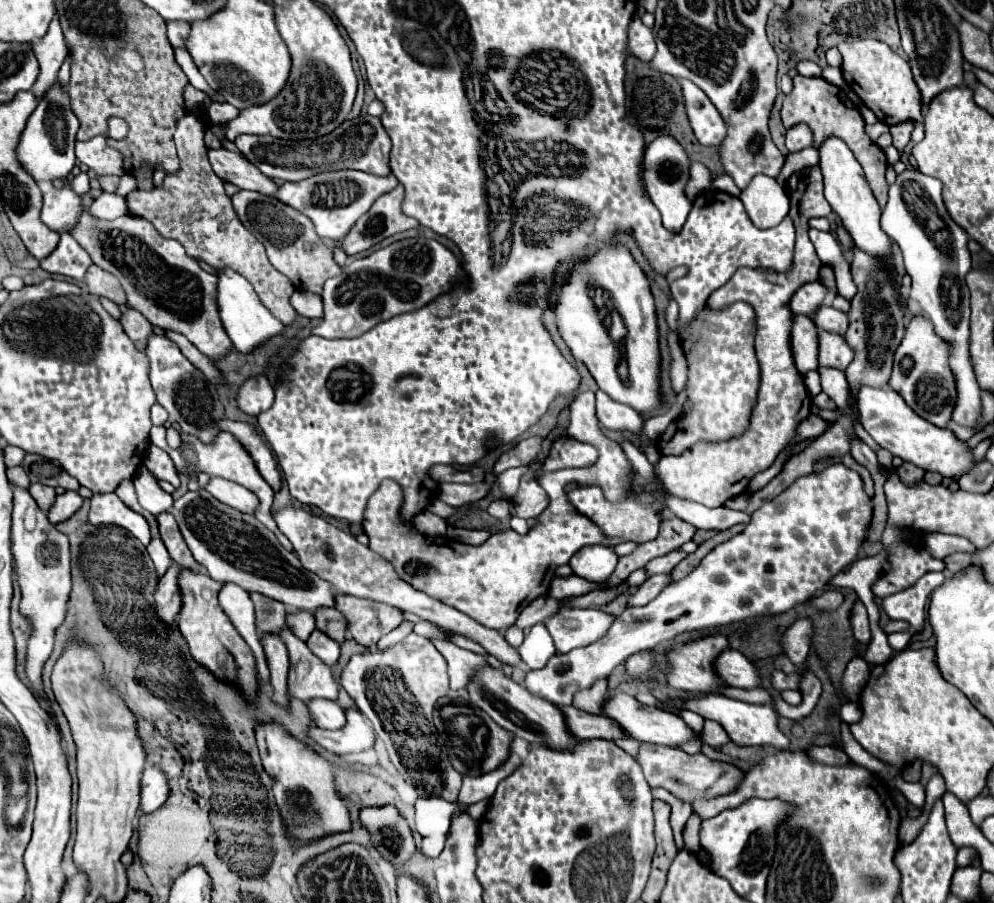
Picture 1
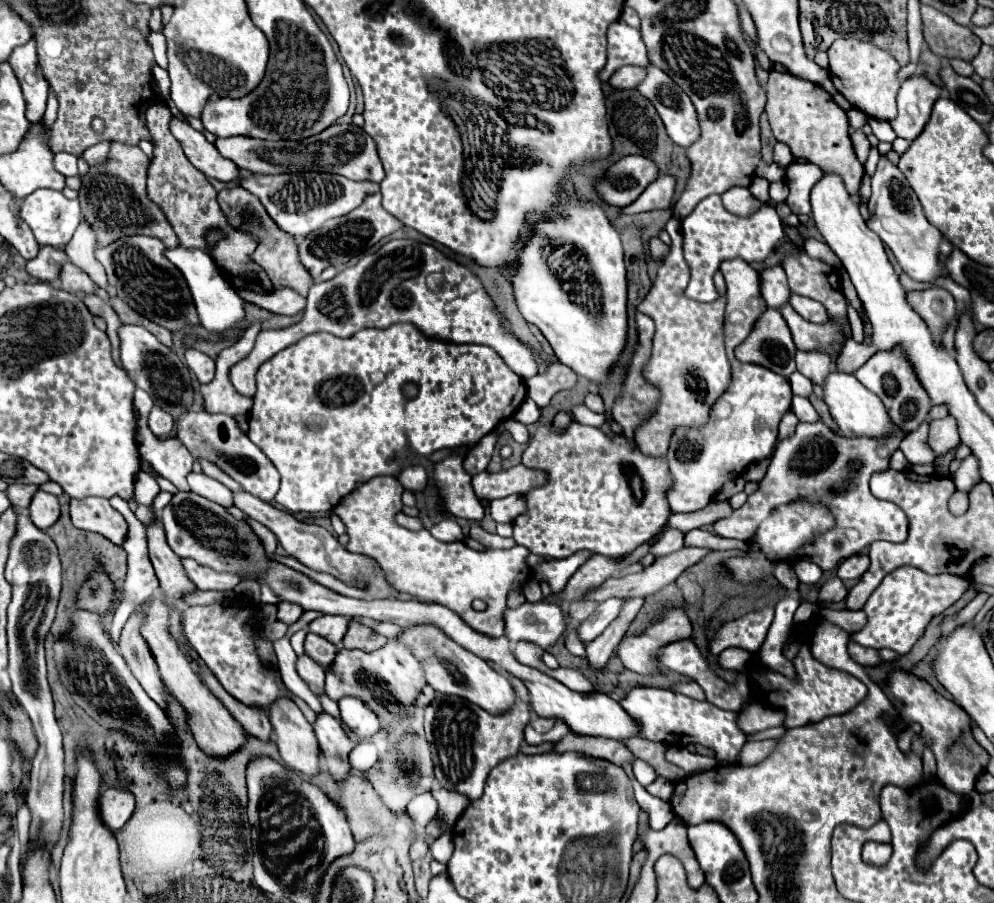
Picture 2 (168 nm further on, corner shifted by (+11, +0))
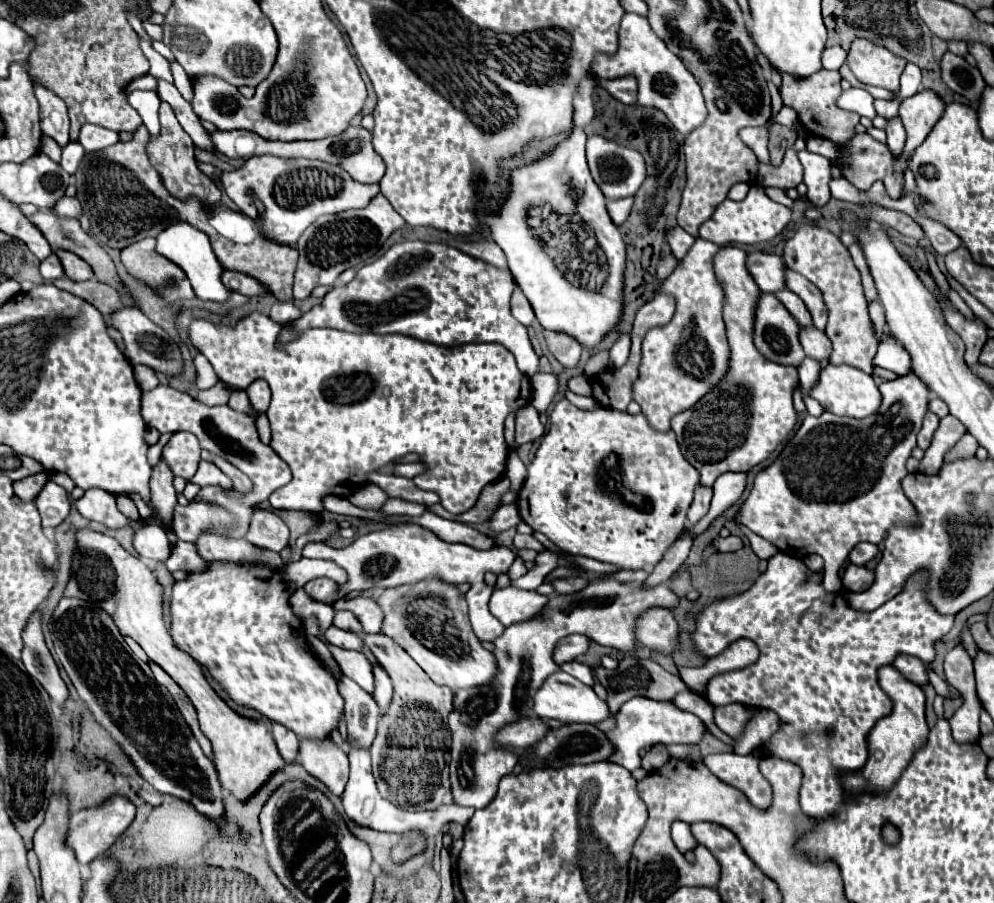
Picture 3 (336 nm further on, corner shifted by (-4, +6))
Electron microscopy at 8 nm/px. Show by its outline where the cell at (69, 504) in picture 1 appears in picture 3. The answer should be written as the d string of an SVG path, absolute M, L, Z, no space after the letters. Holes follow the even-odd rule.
M49 480L43 486L43 490L39 492L39 496L35 498L35 506L41 514L43 528L59 526L69 514L69 498L67 498L65 488L61 488Z

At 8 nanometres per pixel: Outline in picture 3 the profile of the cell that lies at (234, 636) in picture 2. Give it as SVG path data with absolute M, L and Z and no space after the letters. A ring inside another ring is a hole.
M215 560L205 572L191 572L187 578L173 582L169 600L169 634L179 650L193 656L211 672L237 706L257 710L267 720L293 730L299 738L327 740L333 730L339 728L339 720L343 716L343 696L339 694L333 674L311 652L303 632L303 622L293 614L289 596L291 590L283 580L281 570L269 568L261 562Z

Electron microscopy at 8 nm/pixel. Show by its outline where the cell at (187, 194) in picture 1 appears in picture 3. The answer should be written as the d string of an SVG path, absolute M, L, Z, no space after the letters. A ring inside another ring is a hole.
M161 102L161 110L159 110L159 118L161 118L161 132L159 136L149 136L147 142L147 156L151 166L159 172L165 188L177 196L177 198L187 198L191 194L195 194L201 204L205 206L205 210L209 212L211 206L215 206L221 198L221 190L215 186L215 182L211 178L207 178L195 164L195 156L193 156L193 142L191 138L187 138L185 130L179 126L179 122L175 122L175 114L171 110L171 106L167 106L167 102Z

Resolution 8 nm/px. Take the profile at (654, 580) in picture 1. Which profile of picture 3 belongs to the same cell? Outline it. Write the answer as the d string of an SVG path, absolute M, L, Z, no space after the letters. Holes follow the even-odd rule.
M571 634L571 636L563 638L563 640L555 646L555 650L553 650L553 660L555 660L557 666L561 666L561 664L565 664L565 662L573 662L577 656L585 654L587 648L589 648L587 636L583 636L583 634Z

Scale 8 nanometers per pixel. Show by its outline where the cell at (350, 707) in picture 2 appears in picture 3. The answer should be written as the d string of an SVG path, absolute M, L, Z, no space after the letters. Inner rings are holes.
M367 648L363 650L363 654L365 654L367 660L371 662L373 674L375 674L375 694L373 694L373 698L375 698L375 702L377 702L377 706L385 712L387 706L389 706L389 702L391 702L391 696L393 696L391 678L389 678L389 674L385 672L385 668L377 662L377 658L375 658Z

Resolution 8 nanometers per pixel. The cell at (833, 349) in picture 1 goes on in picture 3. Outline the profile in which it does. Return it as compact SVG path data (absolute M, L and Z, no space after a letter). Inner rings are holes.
M783 288L783 290L775 292L775 296L777 296L777 300L789 310L789 314L791 314L801 326L813 324L813 322L811 322L811 314L807 314L807 308L803 306L803 300L799 300L797 294L793 294L791 290Z

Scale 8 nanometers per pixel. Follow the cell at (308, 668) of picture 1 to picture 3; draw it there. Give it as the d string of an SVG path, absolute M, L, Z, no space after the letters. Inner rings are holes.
M357 596L357 598L349 598L343 602L341 608L347 608L349 612L353 612L361 626L363 626L363 632L367 634L373 634L373 632L379 632L381 630L381 608L375 604L373 598L367 598L367 596Z

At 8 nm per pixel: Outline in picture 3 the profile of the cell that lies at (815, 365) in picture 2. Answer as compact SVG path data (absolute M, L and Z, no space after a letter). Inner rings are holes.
M803 326L799 330L799 342L805 354L811 354L811 358L815 358L817 362L827 362L827 358L831 356L831 340L815 326Z

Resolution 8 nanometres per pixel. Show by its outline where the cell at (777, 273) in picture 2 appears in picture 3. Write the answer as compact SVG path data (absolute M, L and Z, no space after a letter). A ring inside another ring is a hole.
M765 252L747 254L747 272L753 276L753 280L761 292L775 294L775 290L785 288L783 268L785 268L785 264L783 264L781 256L765 254Z

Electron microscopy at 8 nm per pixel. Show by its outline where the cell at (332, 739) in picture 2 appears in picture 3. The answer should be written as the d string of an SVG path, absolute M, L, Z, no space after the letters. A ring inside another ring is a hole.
M349 750L349 762L351 762L351 774L349 774L349 782L343 794L343 808L345 814L357 824L357 826L365 826L377 832L407 832L407 830L439 830L439 826L443 826L445 822L457 822L461 826L465 826L469 822L469 818L473 816L473 808L461 808L455 804L443 804L431 812L407 812L407 810L399 810L397 806L393 806L391 802L387 802L385 798L381 798L377 786L375 786L375 778L371 774L371 756L369 750Z

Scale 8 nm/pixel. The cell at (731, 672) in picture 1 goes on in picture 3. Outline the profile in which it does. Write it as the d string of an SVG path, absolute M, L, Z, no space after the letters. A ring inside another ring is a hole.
M649 608L635 620L635 638L665 654L673 654L677 650L679 634L677 634L677 622L669 608Z

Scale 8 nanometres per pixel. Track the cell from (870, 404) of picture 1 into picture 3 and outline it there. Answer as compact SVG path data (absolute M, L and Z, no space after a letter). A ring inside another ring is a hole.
M833 364L821 368L819 382L809 390L809 396L815 398L825 412L833 412L837 416L849 416L849 418L867 418L875 414L875 408L879 408L881 402L873 376L855 370L853 366L833 366Z

